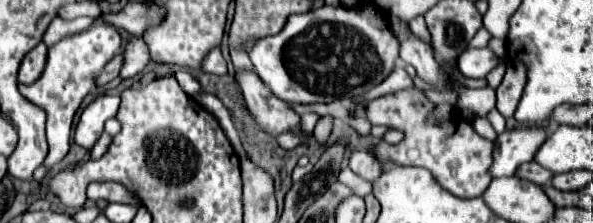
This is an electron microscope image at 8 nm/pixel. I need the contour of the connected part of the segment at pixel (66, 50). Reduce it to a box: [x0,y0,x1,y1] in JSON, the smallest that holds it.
[19,20,121,168]

